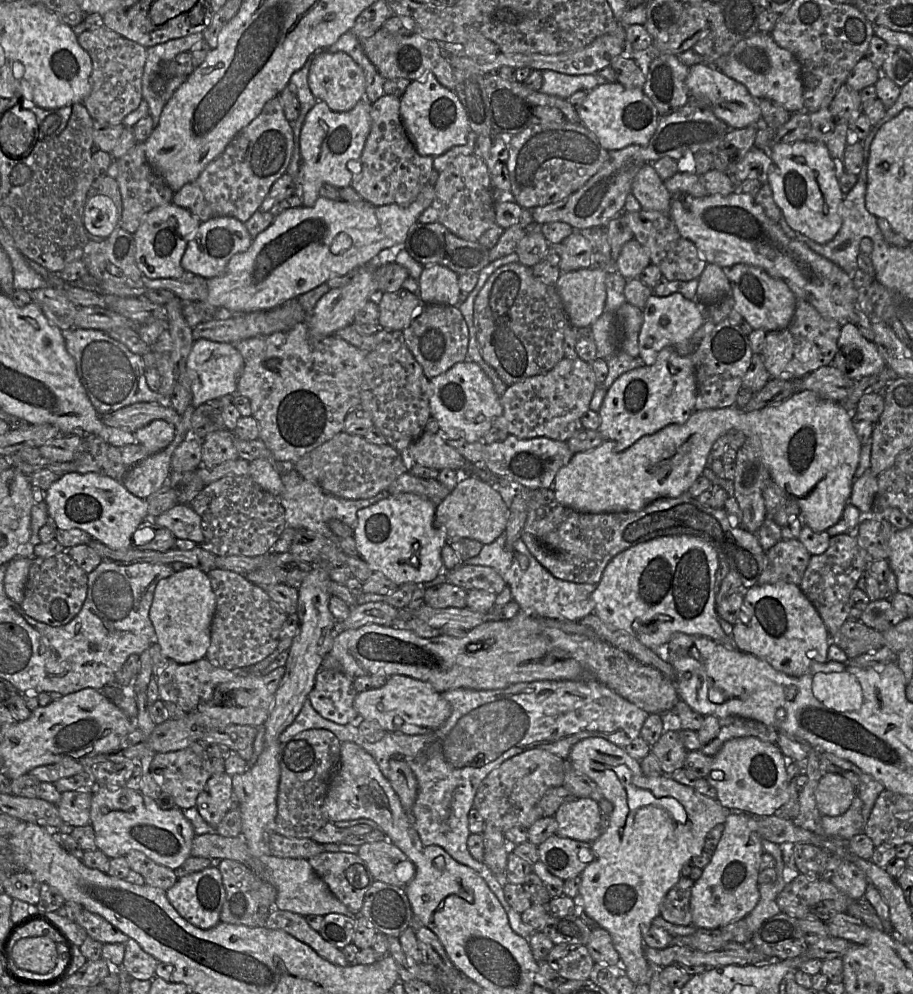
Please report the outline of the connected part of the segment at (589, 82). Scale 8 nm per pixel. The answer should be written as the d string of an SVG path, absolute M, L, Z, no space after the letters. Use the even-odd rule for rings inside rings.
M552 70L542 71L542 93L568 99L579 90L591 91L607 81L598 74L569 75Z

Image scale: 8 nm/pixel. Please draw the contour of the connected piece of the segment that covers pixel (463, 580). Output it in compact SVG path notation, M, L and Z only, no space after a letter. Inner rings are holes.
M459 565L449 570L447 583L471 589L484 590L499 594L506 586L504 579L491 567L480 565Z

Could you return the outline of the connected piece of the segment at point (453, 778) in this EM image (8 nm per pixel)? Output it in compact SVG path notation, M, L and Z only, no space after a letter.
M589 678L523 682L497 690L457 688L440 694L452 708L451 715L441 727L426 734L386 732L381 740L374 743L364 739L356 724L340 725L322 717L307 698L294 721L281 733L280 742L286 742L304 730L329 730L341 743L355 743L369 753L387 779L391 756L402 755L417 780L417 798L410 817L422 844L440 846L457 862L476 871L503 906L512 930L529 939L535 930L522 921L521 915L510 907L504 897L503 886L508 883L506 876L495 876L468 851L467 839L471 834L468 814L474 806L480 784L505 760L530 749L542 749L568 760L573 745L585 738L604 738L623 748L640 736L649 714Z

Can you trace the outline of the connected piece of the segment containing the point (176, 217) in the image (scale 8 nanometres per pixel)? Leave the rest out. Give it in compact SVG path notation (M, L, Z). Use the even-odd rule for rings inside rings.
M172 202L156 207L147 213L133 234L135 262L142 274L150 279L178 279L182 277L185 270L181 266L181 258L200 224L201 221L187 209Z

